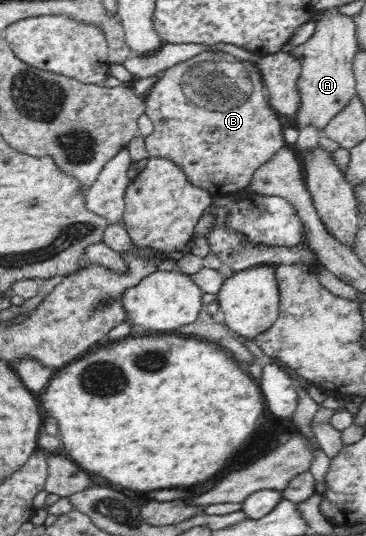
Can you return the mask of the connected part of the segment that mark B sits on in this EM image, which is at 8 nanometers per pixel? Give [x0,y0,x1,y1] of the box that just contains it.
[145,52,286,197]

